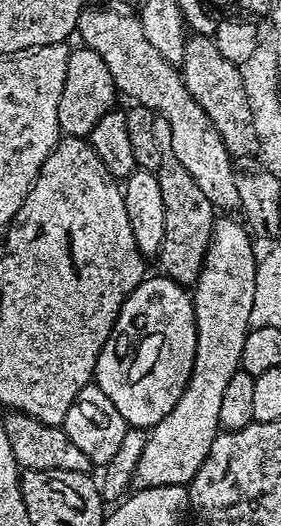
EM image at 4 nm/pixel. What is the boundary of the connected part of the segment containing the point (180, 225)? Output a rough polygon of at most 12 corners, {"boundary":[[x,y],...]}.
{"boundary":[[159,124],[164,244],[156,262],[190,288],[206,259],[216,209]]}

